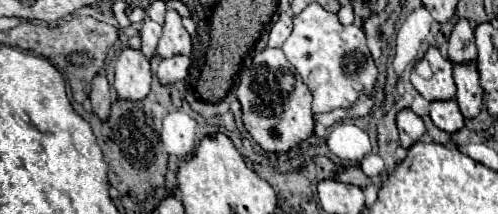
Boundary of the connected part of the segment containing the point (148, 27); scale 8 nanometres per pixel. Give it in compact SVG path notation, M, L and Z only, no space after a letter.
M145 18L141 24L141 52L145 54L147 60L151 60L157 54L159 36L161 36L161 26L151 18Z

